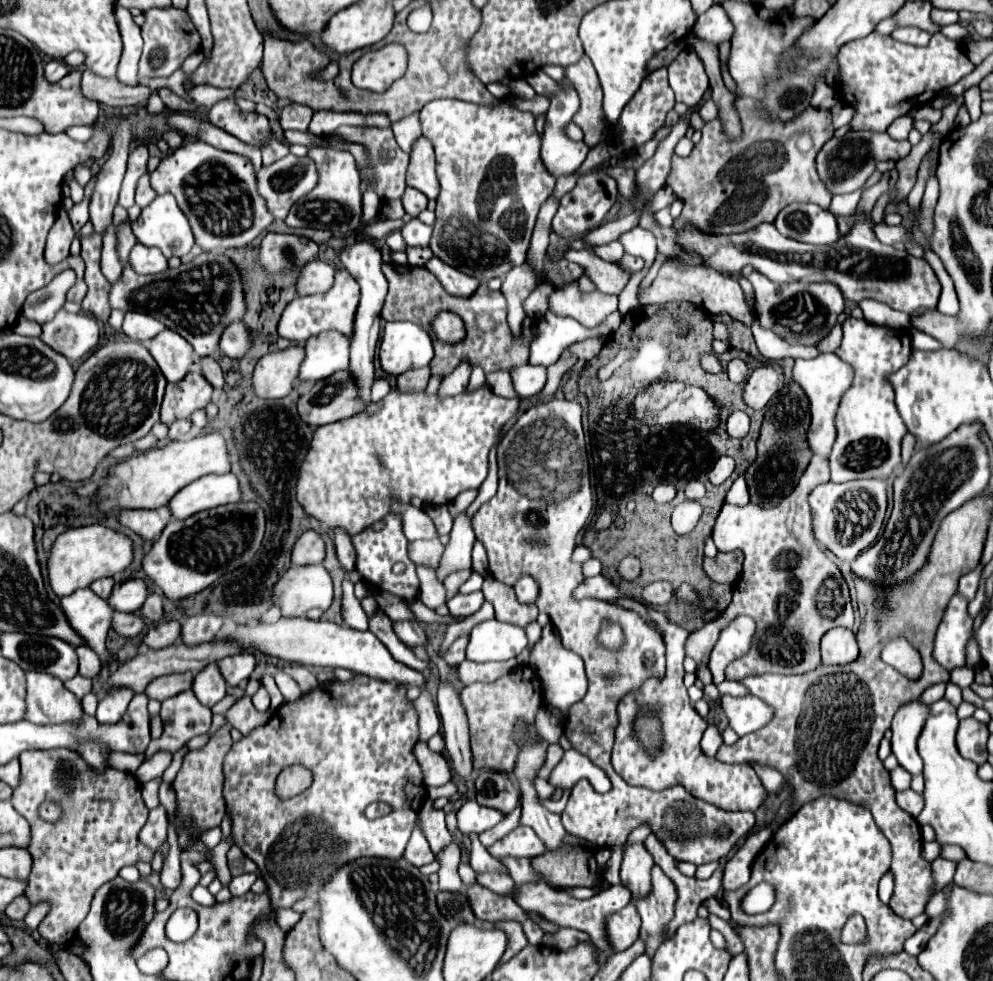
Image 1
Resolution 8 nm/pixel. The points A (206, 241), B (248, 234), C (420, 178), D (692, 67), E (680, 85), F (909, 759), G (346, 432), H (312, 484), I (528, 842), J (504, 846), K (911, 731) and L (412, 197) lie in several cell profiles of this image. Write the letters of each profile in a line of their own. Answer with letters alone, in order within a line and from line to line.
A B
C
D E
F K
G H
I J
L

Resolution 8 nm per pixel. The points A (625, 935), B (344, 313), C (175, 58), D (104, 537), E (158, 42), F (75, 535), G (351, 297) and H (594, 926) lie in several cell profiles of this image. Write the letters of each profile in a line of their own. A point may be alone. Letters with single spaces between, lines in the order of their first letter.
A
B G
C E
D F
H

